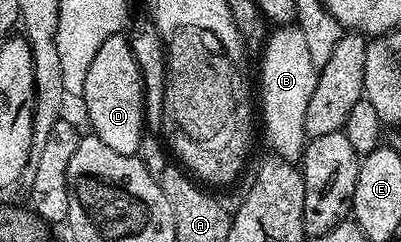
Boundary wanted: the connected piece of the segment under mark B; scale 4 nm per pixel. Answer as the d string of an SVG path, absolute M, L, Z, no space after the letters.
M280 25L275 28L276 31L267 36L266 42L262 48L262 54L264 54L264 60L260 63L260 105L258 101L258 107L264 110L264 135L268 138L268 143L273 147L275 154L279 158L286 159L289 161L296 161L301 158L304 154L304 149L306 146L306 132L304 126L306 125L306 105L310 105L310 96L314 94L314 85L316 84L316 77L318 74L318 69L314 65L314 61L310 61L310 49L306 46L306 37L302 37L299 27L295 25Z

